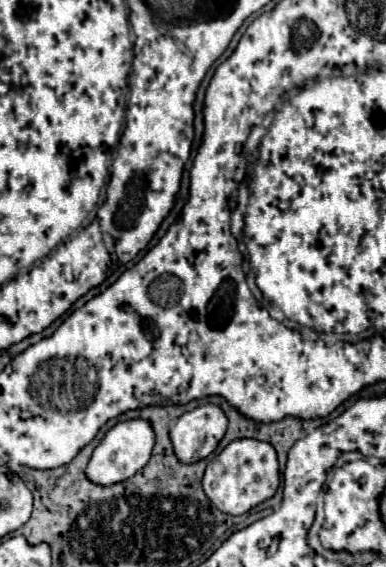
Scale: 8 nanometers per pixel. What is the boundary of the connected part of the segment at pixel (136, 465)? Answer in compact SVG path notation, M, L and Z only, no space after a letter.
M145 420L119 422L105 434L105 438L93 450L93 456L85 470L87 480L97 486L111 486L111 484L131 478L135 472L139 472L149 462L153 444L155 444L155 434L153 434L153 428L149 428L149 422Z

